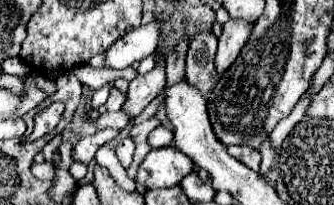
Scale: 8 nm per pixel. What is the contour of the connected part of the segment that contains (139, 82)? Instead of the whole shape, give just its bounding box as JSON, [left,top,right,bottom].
[122,55,166,123]

